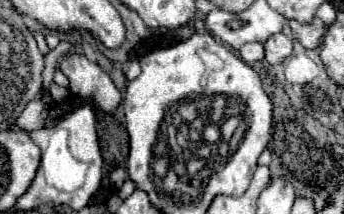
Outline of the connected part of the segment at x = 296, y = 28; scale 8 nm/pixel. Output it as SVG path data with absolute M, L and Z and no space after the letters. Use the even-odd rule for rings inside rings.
M313 18L313 22L309 22L309 24L301 24L301 22L291 20L289 26L293 32L293 38L299 40L305 48L317 48L321 44L323 34L325 34L325 24L319 18Z

